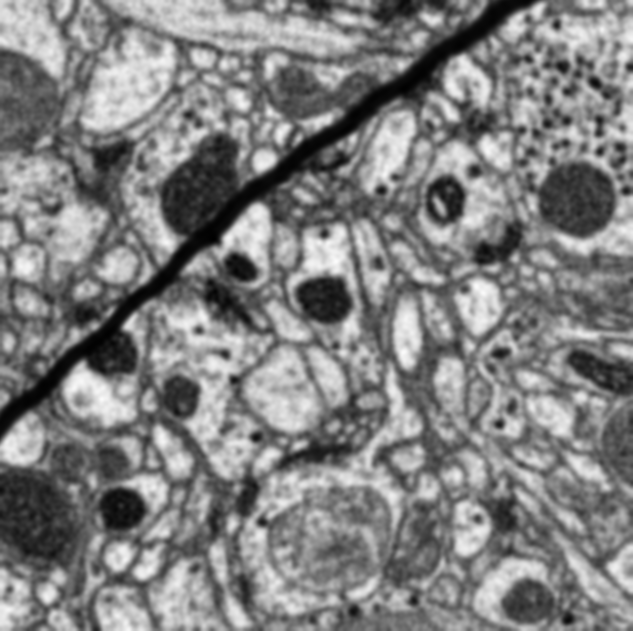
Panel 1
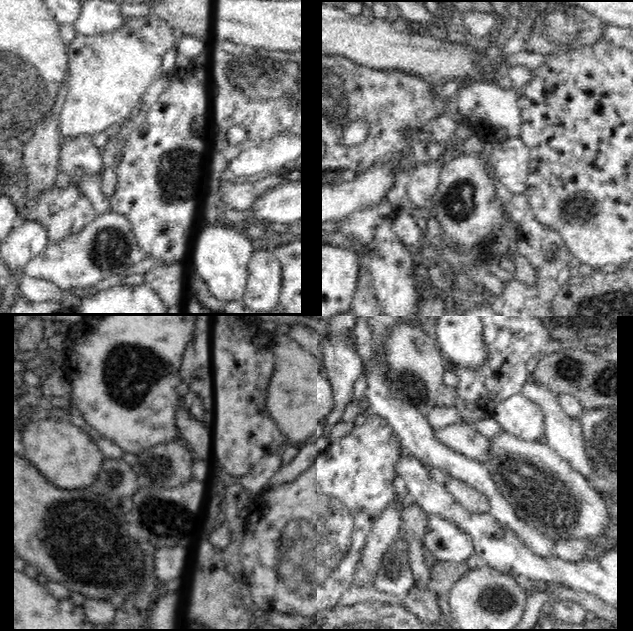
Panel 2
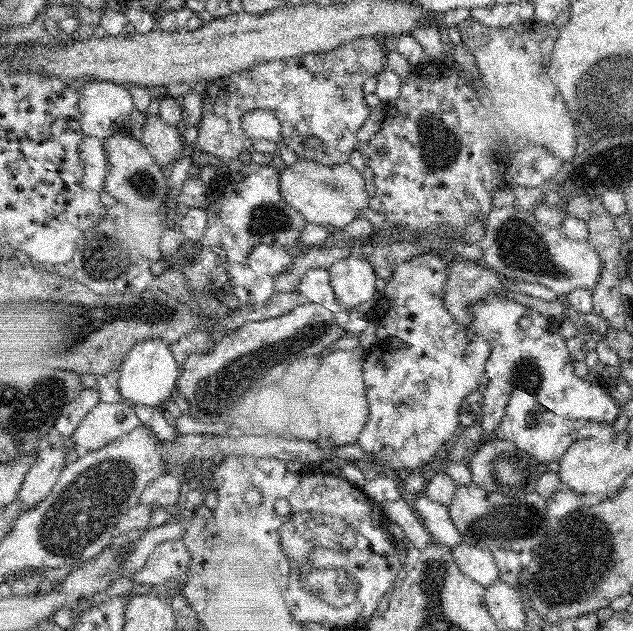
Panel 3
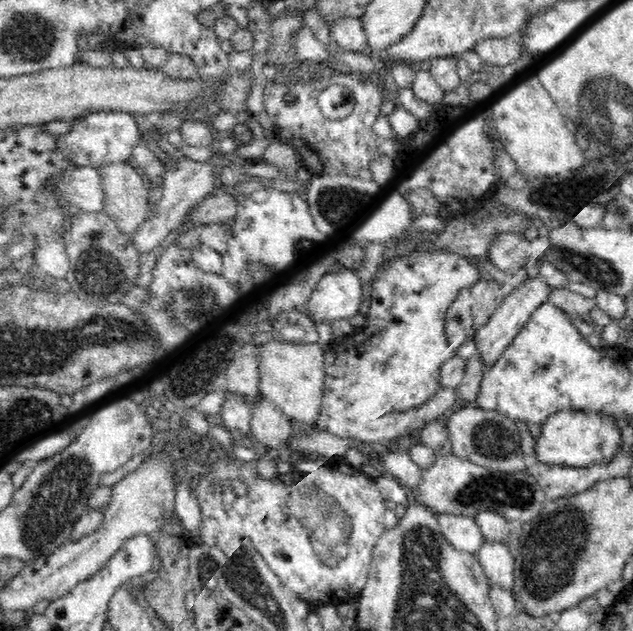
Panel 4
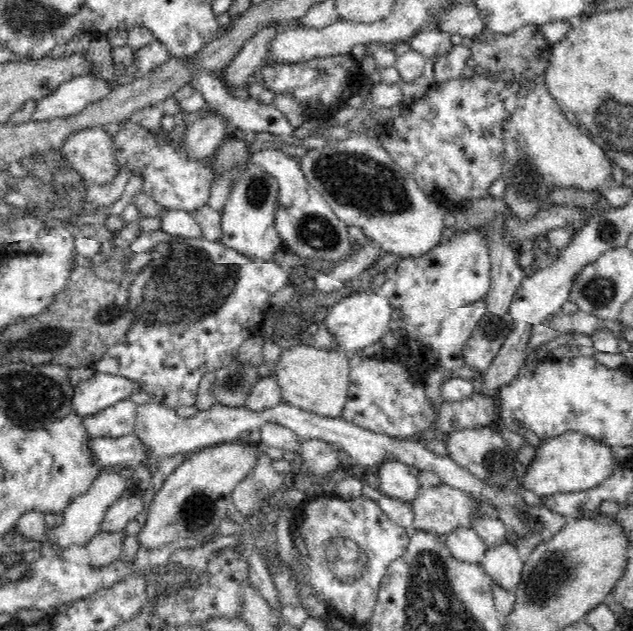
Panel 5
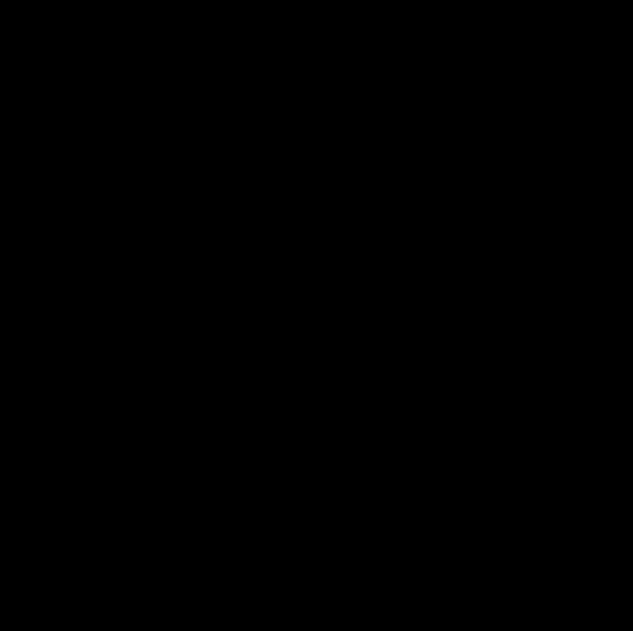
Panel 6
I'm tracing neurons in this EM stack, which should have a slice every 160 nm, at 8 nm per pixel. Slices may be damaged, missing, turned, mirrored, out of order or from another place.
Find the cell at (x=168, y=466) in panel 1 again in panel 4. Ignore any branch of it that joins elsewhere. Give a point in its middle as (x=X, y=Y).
(x=493, y=338)

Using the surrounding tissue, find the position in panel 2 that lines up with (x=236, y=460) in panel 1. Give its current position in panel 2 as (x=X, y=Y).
(x=243, y=467)

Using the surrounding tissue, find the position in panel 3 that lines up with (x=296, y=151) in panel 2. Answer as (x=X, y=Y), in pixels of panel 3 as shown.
(x=288, y=149)

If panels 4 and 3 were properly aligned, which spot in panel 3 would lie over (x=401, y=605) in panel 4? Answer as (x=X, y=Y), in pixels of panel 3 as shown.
(x=411, y=630)

